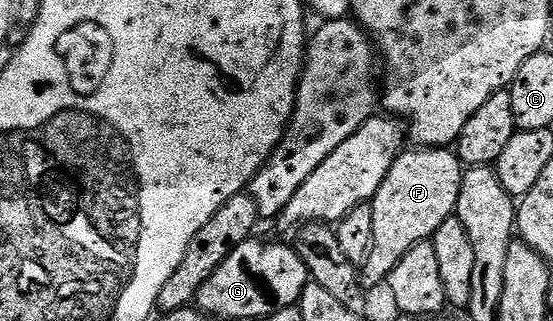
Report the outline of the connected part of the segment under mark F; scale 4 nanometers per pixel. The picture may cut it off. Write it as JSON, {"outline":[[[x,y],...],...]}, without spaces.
{"outline":[[[419,147],[403,150],[388,169],[388,177],[376,189],[370,200],[374,244],[365,263],[360,267],[360,278],[367,288],[377,283],[385,284],[392,269],[400,265],[400,257],[416,245],[433,240],[436,229],[444,225],[458,210],[460,185],[464,164],[458,159],[457,150],[450,147]]]}

